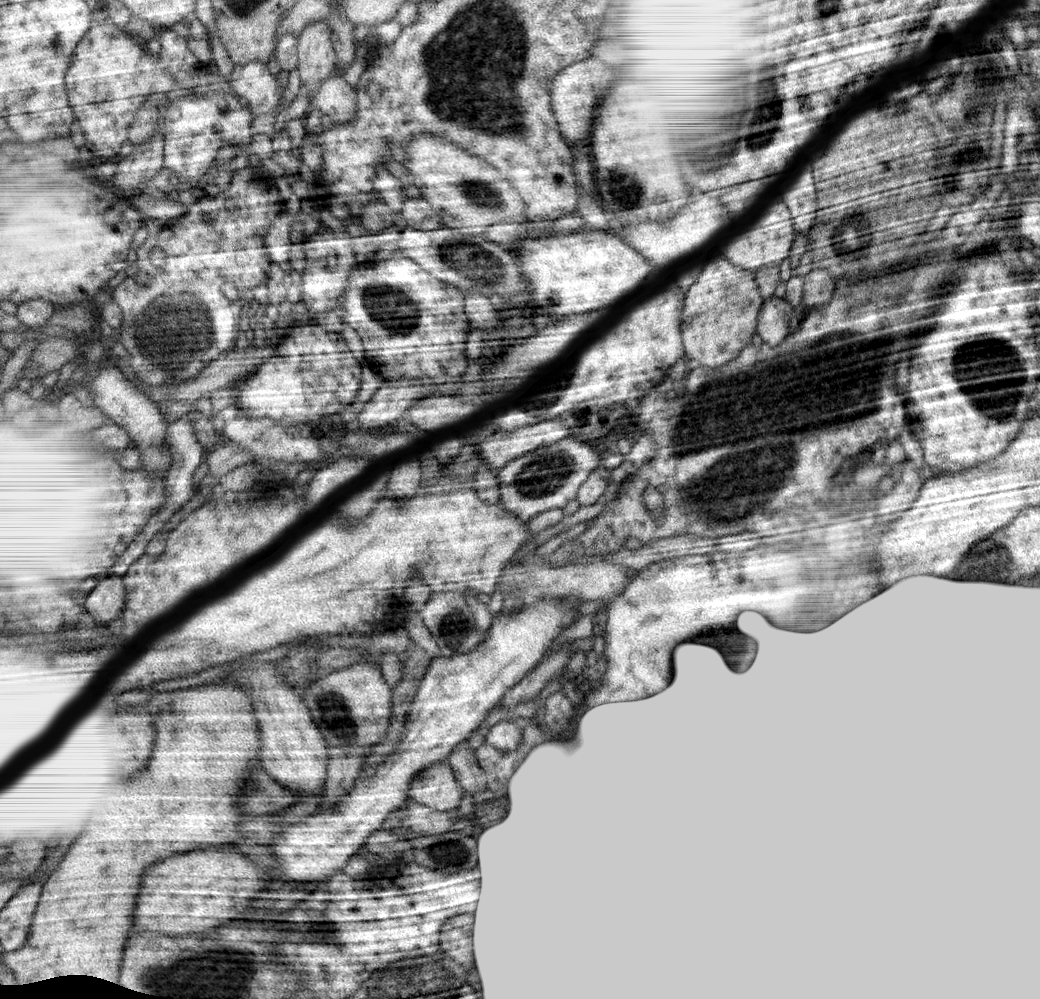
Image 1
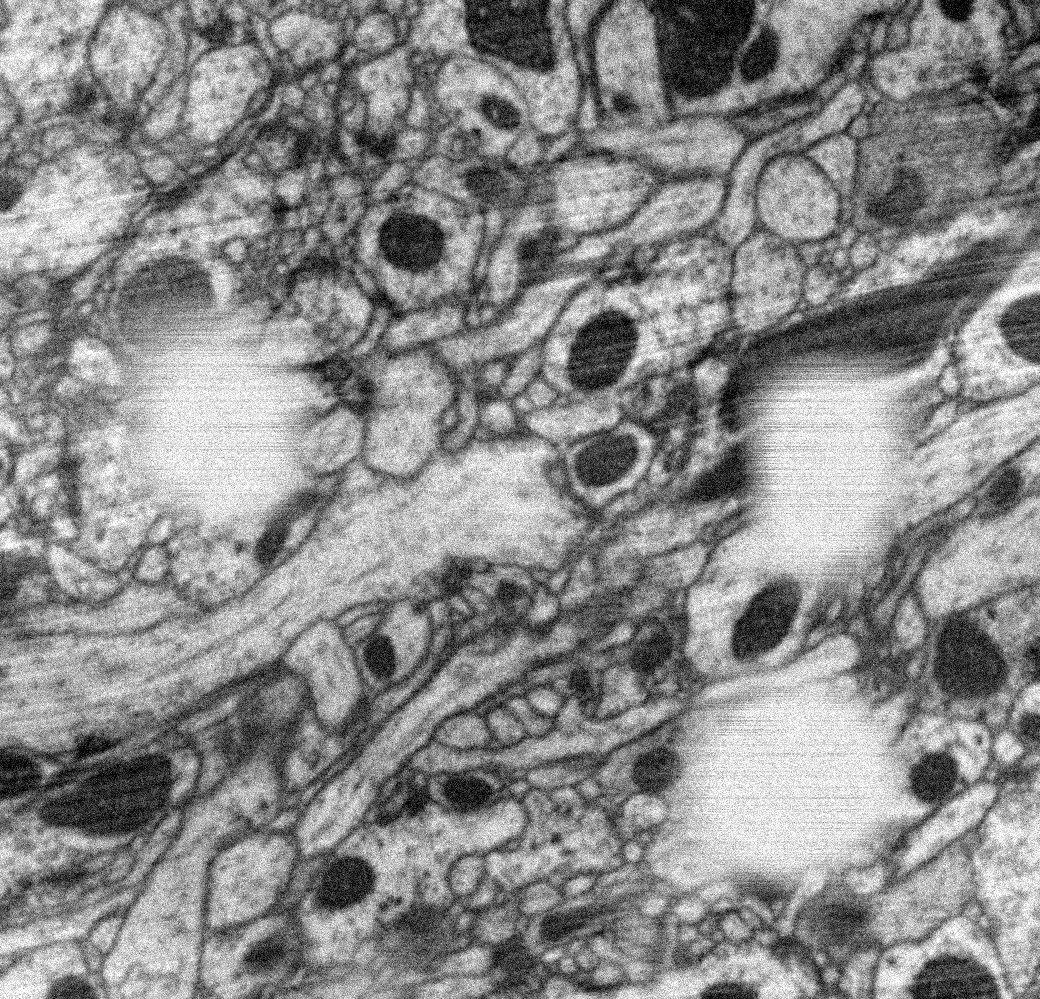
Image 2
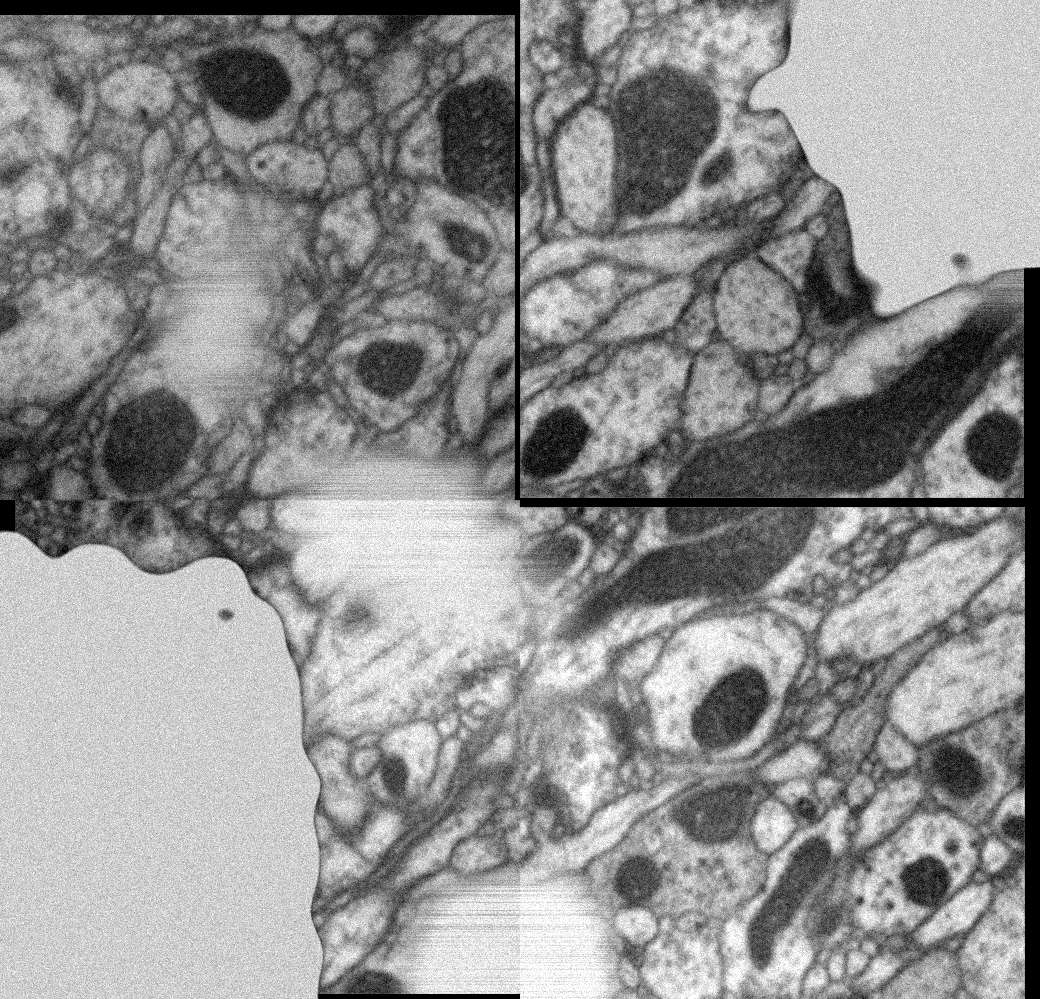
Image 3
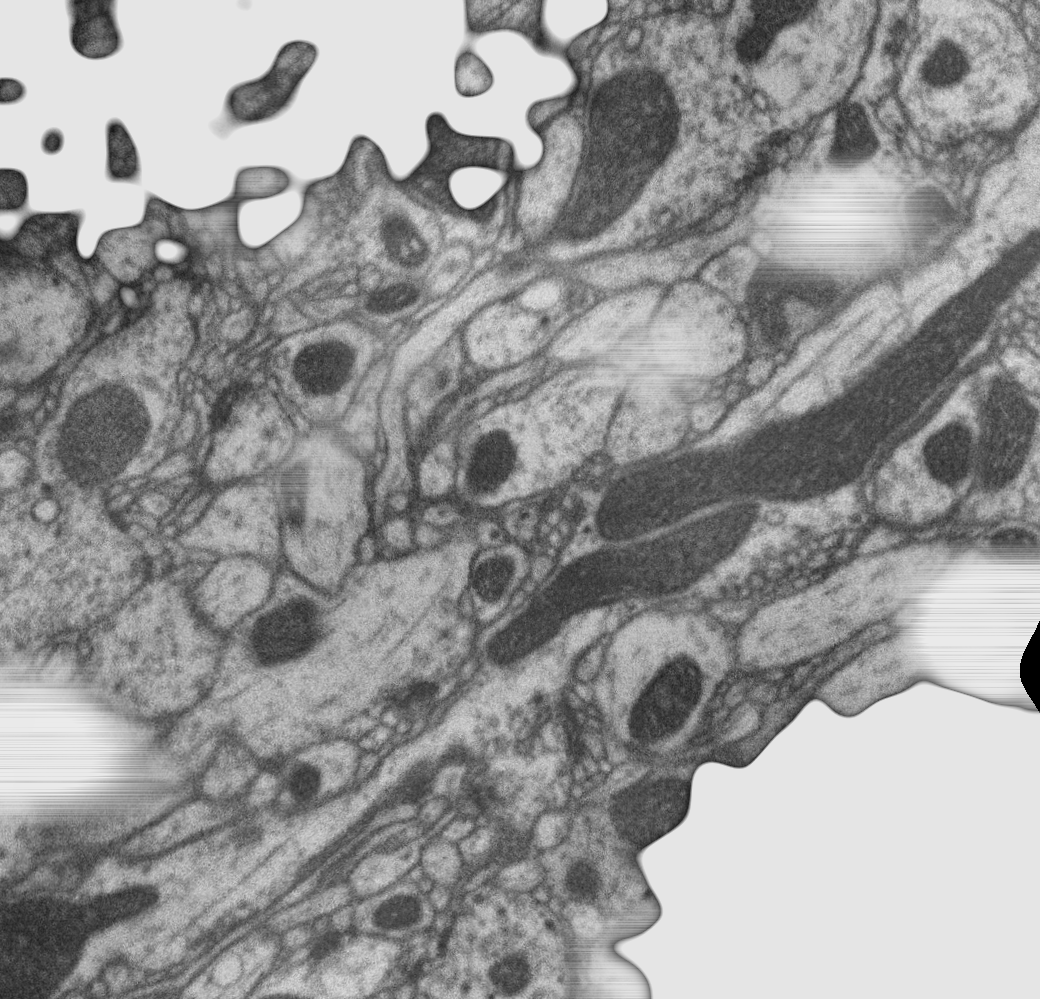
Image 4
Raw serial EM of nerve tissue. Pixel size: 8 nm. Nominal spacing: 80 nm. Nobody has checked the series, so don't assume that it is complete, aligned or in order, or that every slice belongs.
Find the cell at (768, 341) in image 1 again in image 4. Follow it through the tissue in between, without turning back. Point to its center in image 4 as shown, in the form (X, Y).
(706, 413)

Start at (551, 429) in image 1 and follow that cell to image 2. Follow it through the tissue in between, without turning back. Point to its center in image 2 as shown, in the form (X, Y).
(560, 426)

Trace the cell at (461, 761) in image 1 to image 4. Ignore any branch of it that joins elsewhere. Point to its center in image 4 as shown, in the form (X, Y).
(441, 861)

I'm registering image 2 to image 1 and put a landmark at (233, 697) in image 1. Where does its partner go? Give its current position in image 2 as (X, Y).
(301, 671)

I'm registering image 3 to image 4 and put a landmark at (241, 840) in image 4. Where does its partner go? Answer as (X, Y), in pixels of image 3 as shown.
(338, 812)

